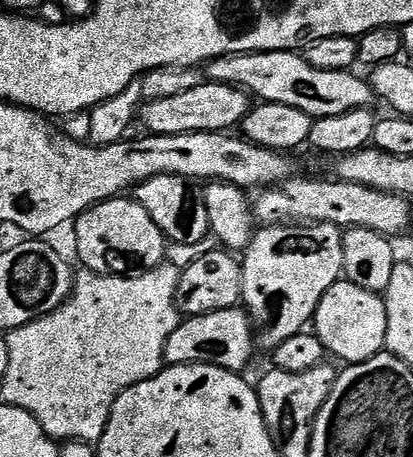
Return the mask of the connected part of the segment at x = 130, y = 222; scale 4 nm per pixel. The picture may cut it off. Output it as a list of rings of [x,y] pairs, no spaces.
[[[120,195],[94,204],[73,221],[74,240],[78,243],[78,256],[85,271],[98,276],[128,276],[156,268],[166,260],[166,235],[136,198],[126,199],[125,195]]]

